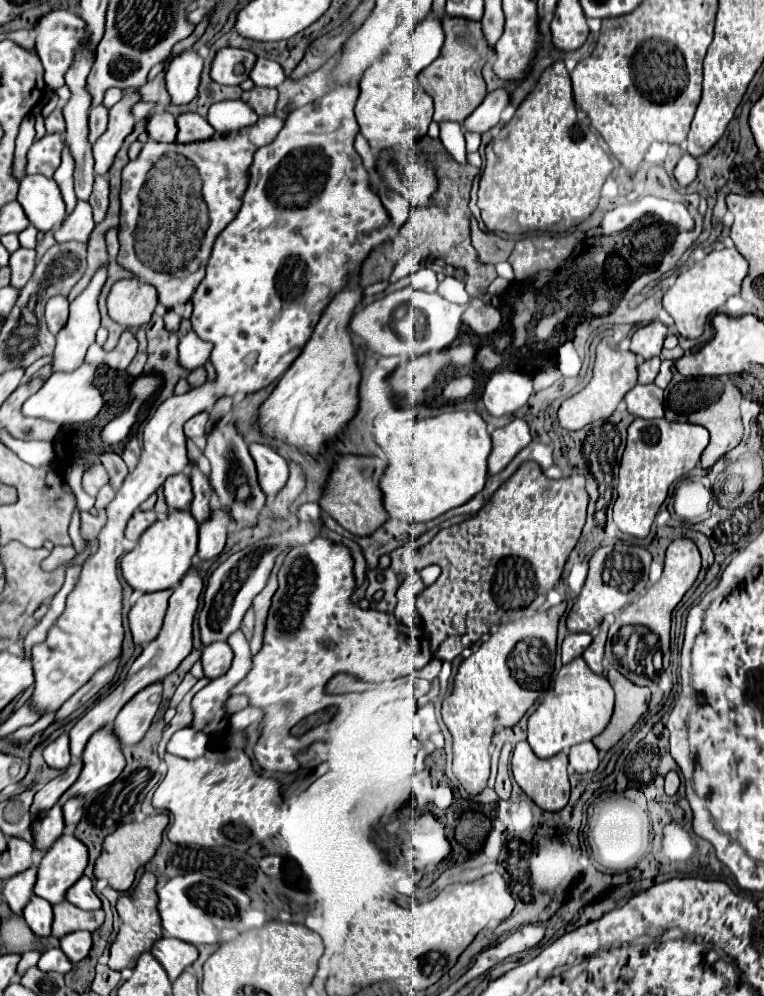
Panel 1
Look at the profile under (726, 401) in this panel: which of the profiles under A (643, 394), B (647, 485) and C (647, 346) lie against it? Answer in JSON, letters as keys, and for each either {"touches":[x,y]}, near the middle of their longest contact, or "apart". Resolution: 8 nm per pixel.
{"A":{"touches":[663,403]},"B":{"touches":[699,425]},"C":"apart"}

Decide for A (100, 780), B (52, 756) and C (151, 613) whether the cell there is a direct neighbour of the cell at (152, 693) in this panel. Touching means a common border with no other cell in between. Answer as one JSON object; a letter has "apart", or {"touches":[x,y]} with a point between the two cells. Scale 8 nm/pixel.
{"A":{"touches":[116,735]},"B":"apart","C":"apart"}

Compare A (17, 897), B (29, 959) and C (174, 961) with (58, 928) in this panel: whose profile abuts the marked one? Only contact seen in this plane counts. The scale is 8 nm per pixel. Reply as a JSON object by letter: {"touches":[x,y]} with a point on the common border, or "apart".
{"A":"apart","B":"apart","C":"apart"}

